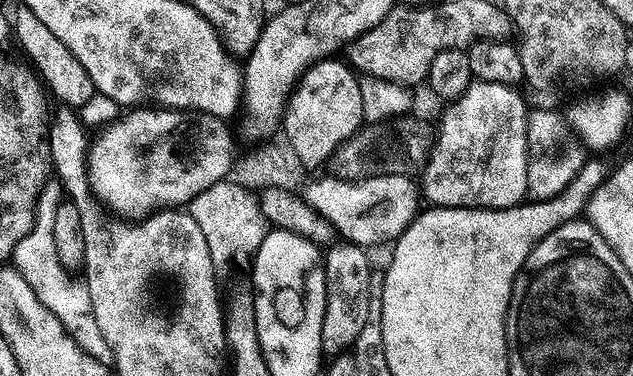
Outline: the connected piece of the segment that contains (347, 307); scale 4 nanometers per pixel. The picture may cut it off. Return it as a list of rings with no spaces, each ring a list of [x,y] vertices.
[[[354,243],[328,246],[323,257],[325,270],[325,297],[322,311],[320,352],[327,355],[341,355],[352,350],[365,322],[365,308],[369,305],[369,257],[362,246]]]

